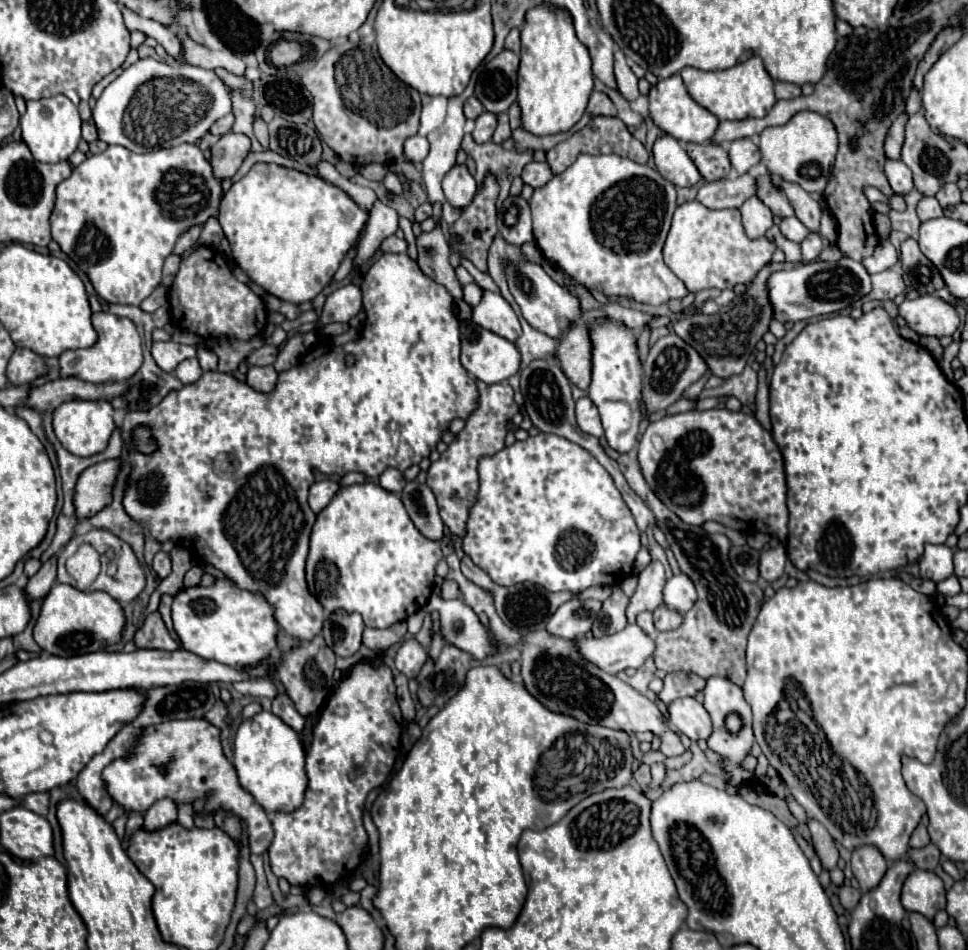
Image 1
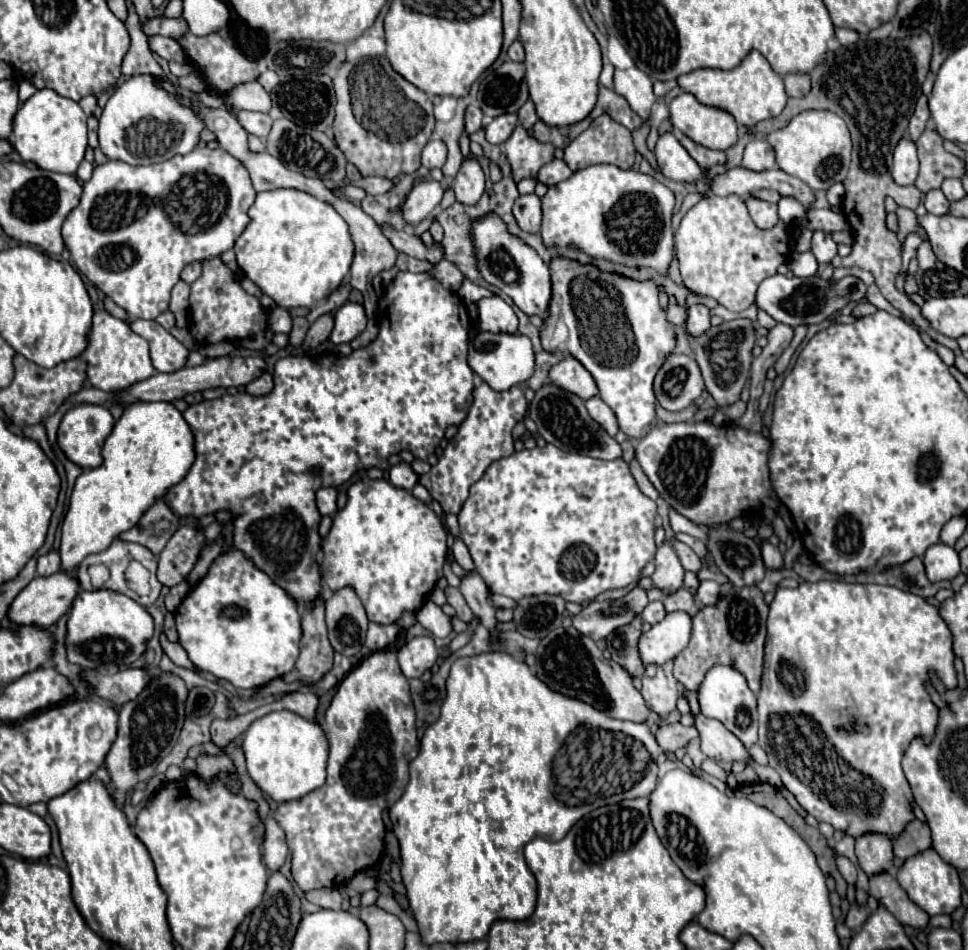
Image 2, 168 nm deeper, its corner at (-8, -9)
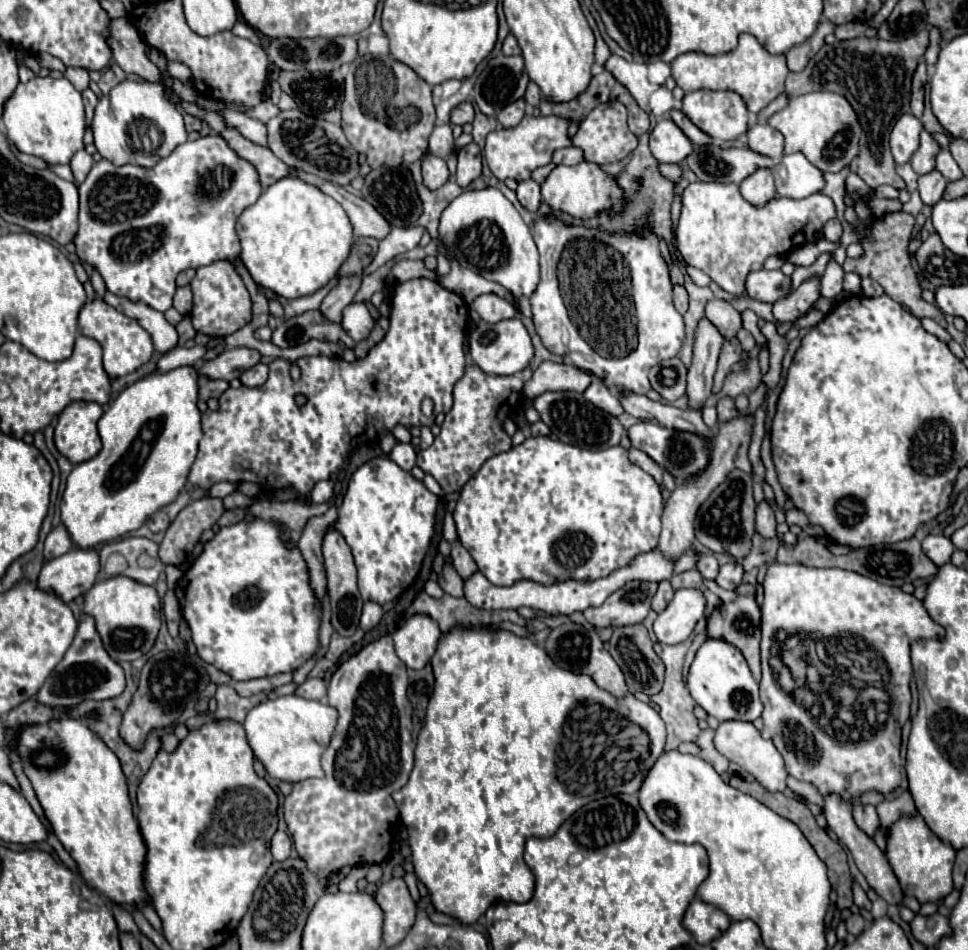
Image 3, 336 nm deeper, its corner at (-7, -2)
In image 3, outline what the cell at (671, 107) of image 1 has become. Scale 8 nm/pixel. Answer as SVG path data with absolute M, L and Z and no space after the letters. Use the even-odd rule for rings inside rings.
M694 90L682 98L682 112L716 140L736 140L748 130L748 110L736 92Z

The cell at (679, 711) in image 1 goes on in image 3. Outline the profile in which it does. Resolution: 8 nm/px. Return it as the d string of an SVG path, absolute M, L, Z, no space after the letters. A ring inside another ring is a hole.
M720 722L720 726L716 728L716 734L714 734L714 746L728 760L740 764L746 772L750 772L770 792L782 792L786 788L788 772L784 770L782 756L770 740L764 740L760 736L760 732L754 728L754 724L750 724L750 722Z

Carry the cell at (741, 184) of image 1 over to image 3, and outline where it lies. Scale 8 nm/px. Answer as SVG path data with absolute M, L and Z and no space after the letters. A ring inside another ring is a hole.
M788 154L784 156L774 172L776 192L784 198L806 198L816 194L824 186L822 172L812 166L804 154Z

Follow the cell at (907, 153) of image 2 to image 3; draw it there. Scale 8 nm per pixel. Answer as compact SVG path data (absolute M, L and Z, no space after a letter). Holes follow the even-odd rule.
M904 114L896 122L896 126L890 134L890 148L892 148L892 154L894 154L894 162L898 166L908 164L912 154L918 150L920 130L922 130L922 124L912 114Z

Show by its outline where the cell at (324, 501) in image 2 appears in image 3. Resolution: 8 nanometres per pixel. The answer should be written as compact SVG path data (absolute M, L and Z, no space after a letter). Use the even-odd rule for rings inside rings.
M326 480L326 482L318 482L312 490L312 502L314 504L322 504L322 502L328 502L332 500L334 496L334 482L332 480Z

